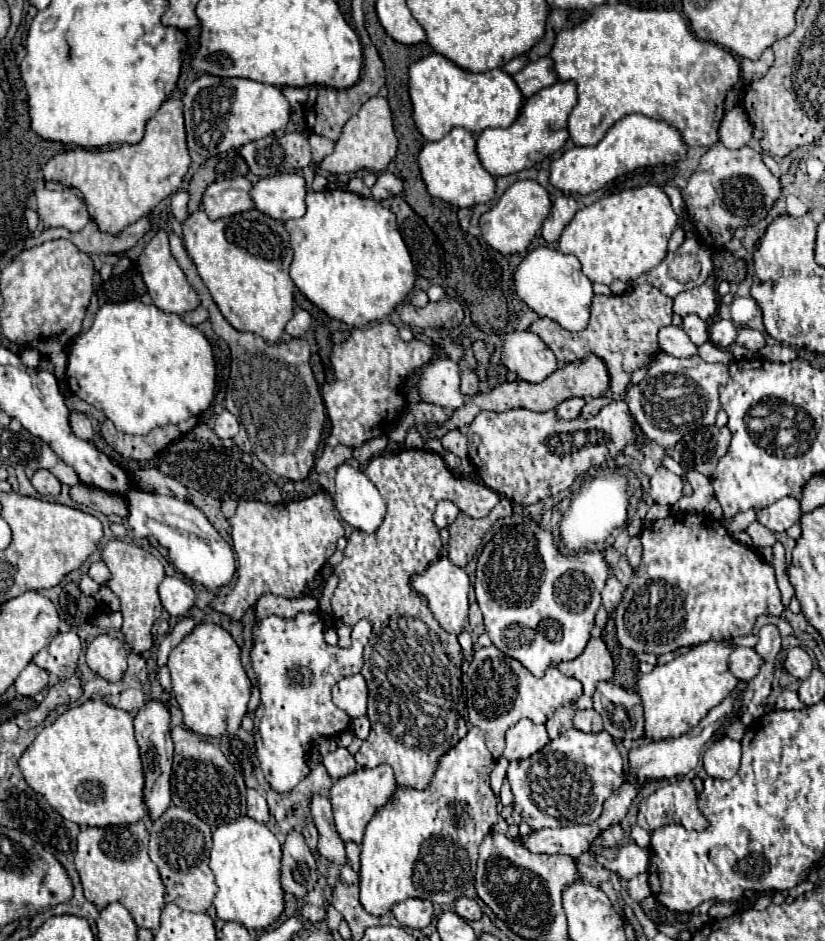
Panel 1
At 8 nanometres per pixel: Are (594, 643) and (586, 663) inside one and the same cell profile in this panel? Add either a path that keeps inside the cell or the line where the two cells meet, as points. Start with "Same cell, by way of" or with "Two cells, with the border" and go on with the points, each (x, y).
Same cell, by way of (592, 653)

